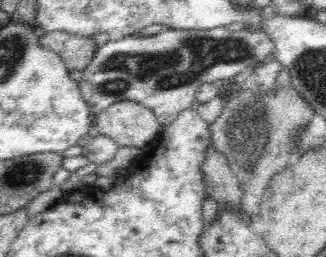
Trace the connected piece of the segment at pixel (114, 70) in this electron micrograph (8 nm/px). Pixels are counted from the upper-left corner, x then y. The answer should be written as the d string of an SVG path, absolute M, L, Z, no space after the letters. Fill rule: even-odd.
M226 27L210 30L164 29L152 36L138 32L122 37L120 40L108 40L102 46L98 46L92 60L82 72L82 80L78 82L79 90L92 117L114 102L128 100L148 106L162 126L169 126L180 112L190 108L201 84L213 83L216 80L222 82L227 79L233 80L238 73L249 66L256 65L273 50L272 39L259 29L254 33L247 29L230 32Z

